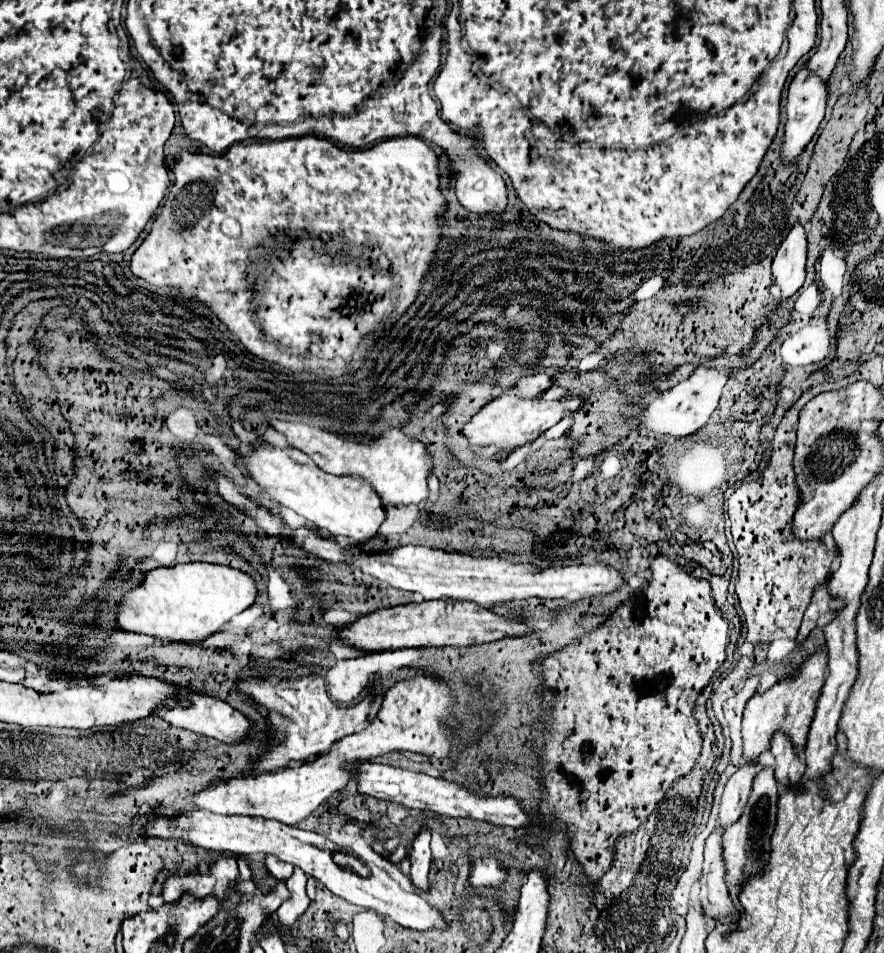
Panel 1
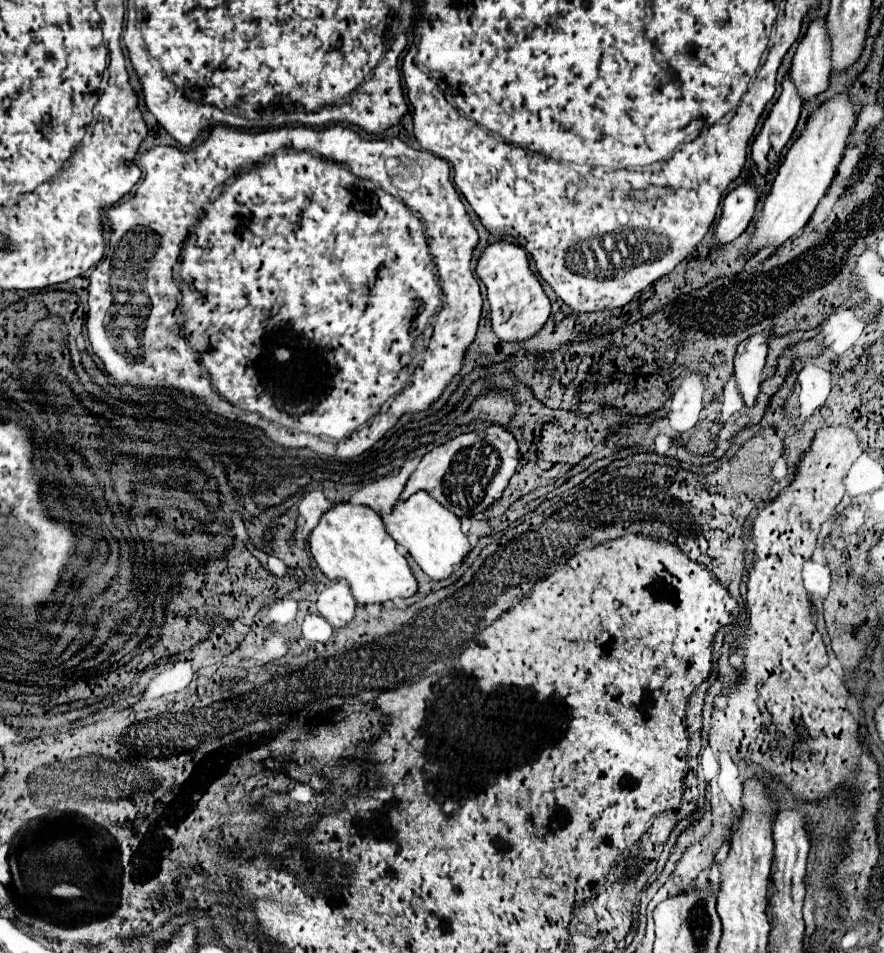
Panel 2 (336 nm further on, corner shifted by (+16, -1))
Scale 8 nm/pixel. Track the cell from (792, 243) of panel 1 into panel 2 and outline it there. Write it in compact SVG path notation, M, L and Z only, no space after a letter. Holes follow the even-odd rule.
M754 334L752 338L744 340L738 346L734 358L734 380L748 408L754 406L756 396L760 392L762 370L766 364L766 346L768 346L768 338L760 338L758 334Z

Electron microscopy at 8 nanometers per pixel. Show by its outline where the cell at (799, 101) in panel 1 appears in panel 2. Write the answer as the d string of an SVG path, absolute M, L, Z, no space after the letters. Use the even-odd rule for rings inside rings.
M742 184L726 196L710 252L716 252L724 244L736 240L748 228L756 210L756 202L758 190L754 184Z

